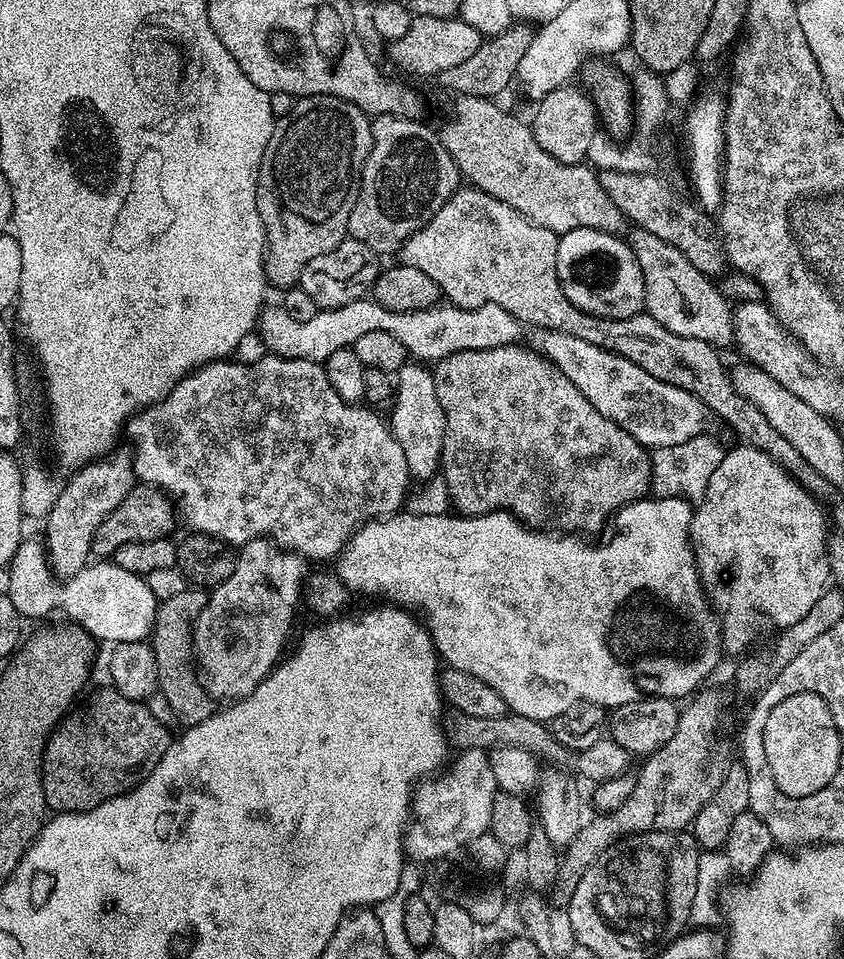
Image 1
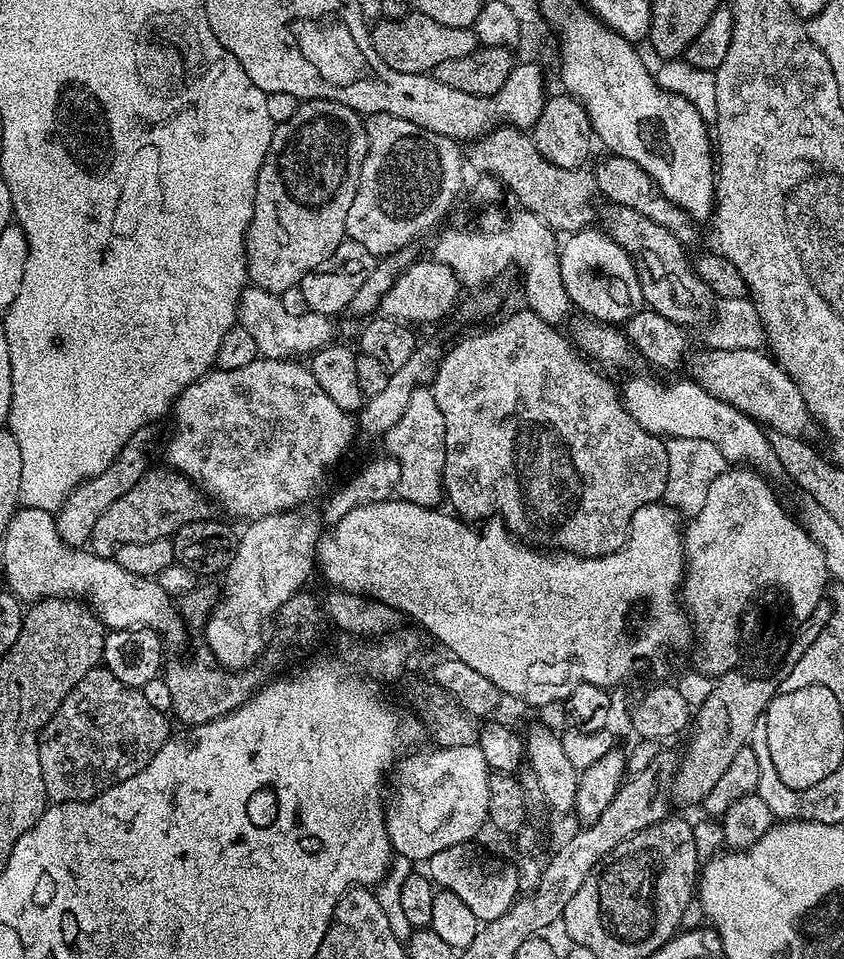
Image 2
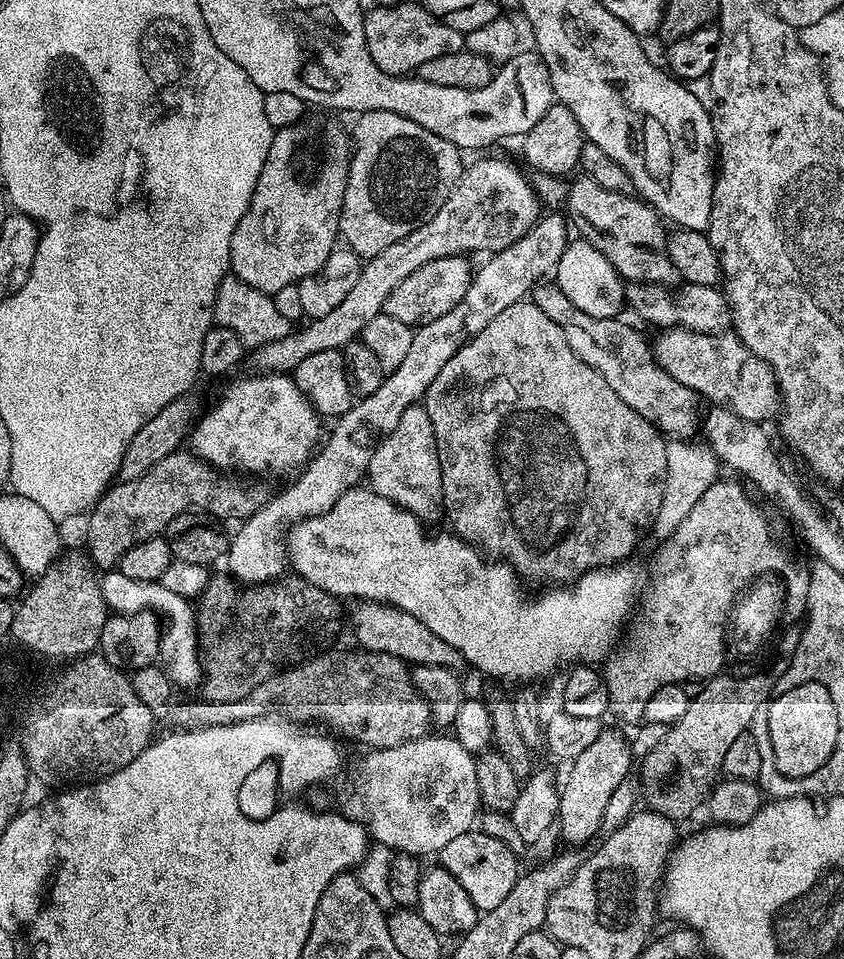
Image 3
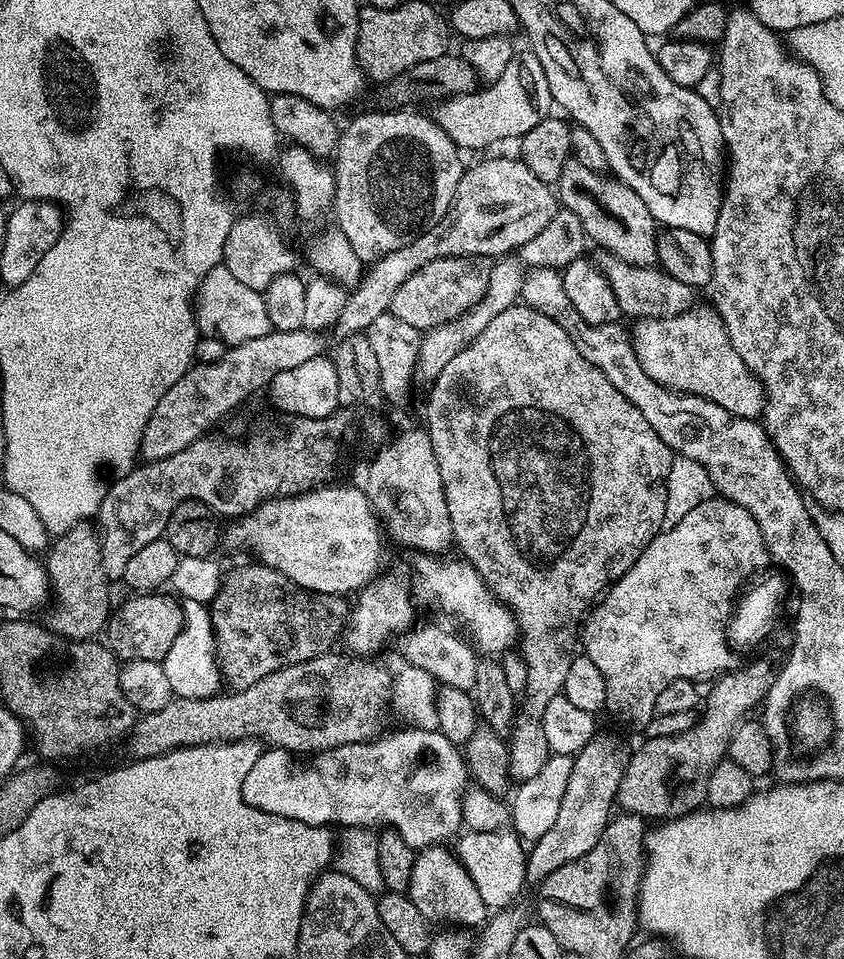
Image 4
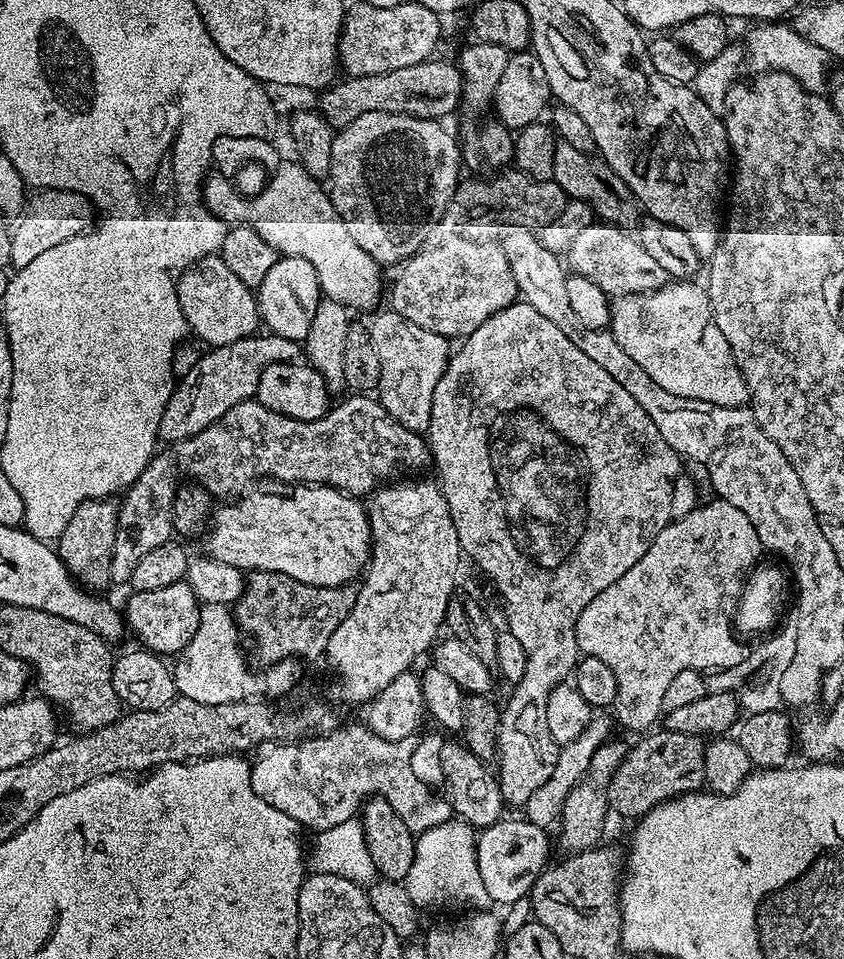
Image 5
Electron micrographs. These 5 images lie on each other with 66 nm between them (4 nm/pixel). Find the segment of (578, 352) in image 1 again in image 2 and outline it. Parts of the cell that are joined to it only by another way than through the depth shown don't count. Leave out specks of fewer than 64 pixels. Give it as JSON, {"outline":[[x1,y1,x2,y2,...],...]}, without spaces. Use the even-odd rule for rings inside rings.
{"outline":[[636,376,625,382,622,403,630,418,634,418,634,422,650,434,673,440,702,438,706,442,714,442,729,465,757,469,772,482,785,479,782,462,778,462,778,454,774,454,765,429,734,406,714,398,691,378,664,385,644,376]]}

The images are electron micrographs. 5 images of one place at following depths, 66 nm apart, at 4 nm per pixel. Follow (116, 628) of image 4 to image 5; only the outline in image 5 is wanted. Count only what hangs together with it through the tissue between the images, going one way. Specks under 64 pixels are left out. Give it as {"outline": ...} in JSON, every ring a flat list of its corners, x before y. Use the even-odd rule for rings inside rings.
{"outline":[[184,580,174,586,161,586,159,590,142,590,129,595,126,624,147,651,157,654,183,653,184,647,194,638,200,625,201,605,194,590]]}

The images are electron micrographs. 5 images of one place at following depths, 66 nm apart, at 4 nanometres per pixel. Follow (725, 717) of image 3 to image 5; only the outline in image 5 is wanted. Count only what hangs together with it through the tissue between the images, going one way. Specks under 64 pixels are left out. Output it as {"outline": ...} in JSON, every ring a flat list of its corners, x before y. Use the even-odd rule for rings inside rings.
{"outline":[[667,728,656,731,639,737,639,741,629,747,623,762,608,782,608,805,614,814,616,812,636,820,667,800,699,791,703,787,703,741]]}

